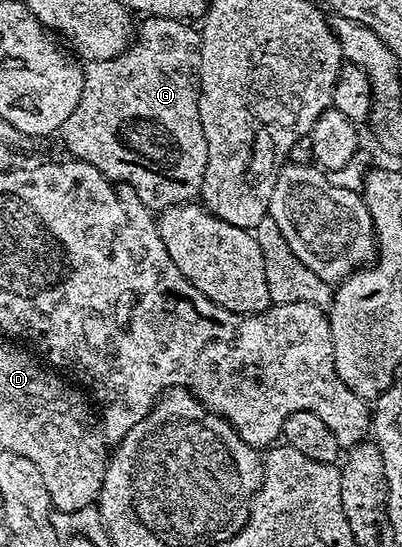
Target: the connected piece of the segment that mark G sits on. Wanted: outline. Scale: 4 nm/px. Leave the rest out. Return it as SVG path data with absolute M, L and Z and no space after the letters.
M145 16L142 21L129 47L118 56L84 65L83 94L59 136L65 139L66 153L72 159L95 166L114 185L135 190L150 210L164 210L196 201L207 170L207 138L203 138L203 122L199 122L199 80L195 75L201 33L183 20Z

